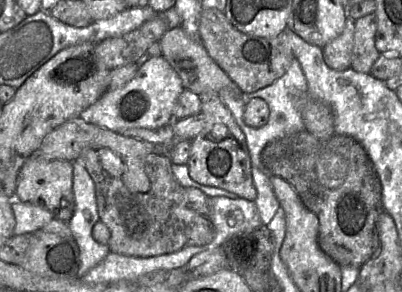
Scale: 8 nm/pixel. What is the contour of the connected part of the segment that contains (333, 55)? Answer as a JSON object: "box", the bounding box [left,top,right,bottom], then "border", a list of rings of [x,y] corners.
{"box":[323,18,355,71],"border":[[[347,18],[342,32],[325,47],[323,59],[326,65],[336,71],[345,71],[351,65],[355,20]]]}

